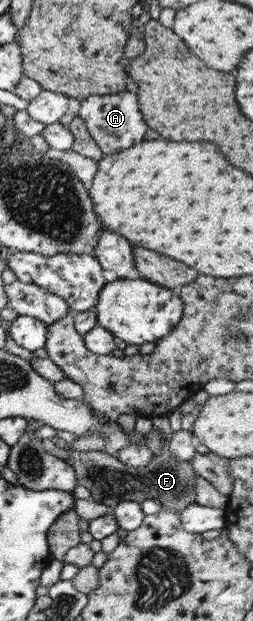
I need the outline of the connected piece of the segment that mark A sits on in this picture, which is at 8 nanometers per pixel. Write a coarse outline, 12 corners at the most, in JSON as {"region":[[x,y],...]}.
{"region":[[90,95],[78,117],[103,155],[144,138],[138,97]]}

